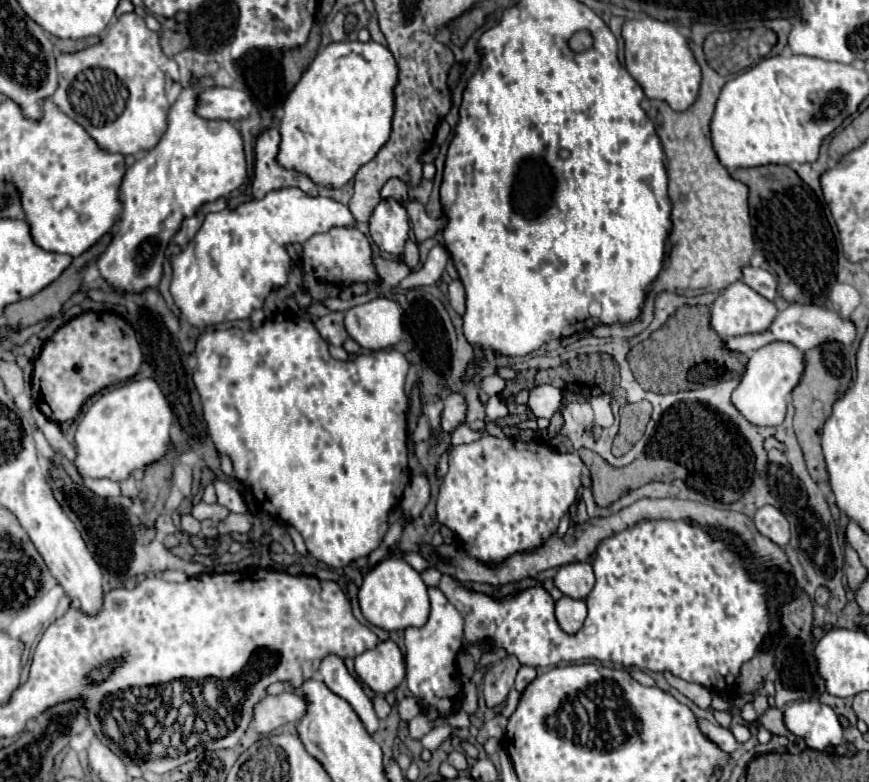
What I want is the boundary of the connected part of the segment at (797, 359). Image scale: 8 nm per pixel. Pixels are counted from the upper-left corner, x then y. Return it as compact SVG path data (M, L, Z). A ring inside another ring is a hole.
M782 341L768 343L748 357L746 369L738 381L738 387L732 391L730 401L752 425L760 425L760 427L780 425L786 417L790 391L798 385L802 371L804 371L802 351Z

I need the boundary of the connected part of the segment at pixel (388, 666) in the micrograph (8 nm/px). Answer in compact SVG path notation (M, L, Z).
M388 639L360 653L354 659L354 671L374 693L388 693L402 683L406 665L398 645Z

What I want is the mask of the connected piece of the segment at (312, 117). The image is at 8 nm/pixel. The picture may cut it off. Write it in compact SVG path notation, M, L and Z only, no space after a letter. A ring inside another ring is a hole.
M340 41L324 47L284 101L276 161L284 169L308 175L322 187L344 187L388 141L396 83L398 67L384 45Z

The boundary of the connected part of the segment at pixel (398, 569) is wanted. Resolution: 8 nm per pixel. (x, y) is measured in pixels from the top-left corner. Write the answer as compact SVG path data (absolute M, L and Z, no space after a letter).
M384 557L378 561L362 579L358 587L358 603L364 619L370 625L382 627L386 631L404 631L406 627L422 627L428 621L430 601L426 585L418 571L414 571L404 559Z

